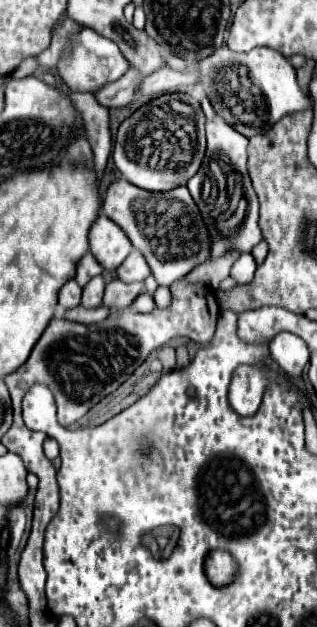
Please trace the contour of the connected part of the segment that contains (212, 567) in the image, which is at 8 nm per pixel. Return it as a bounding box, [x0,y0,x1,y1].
[204,550,238,588]

